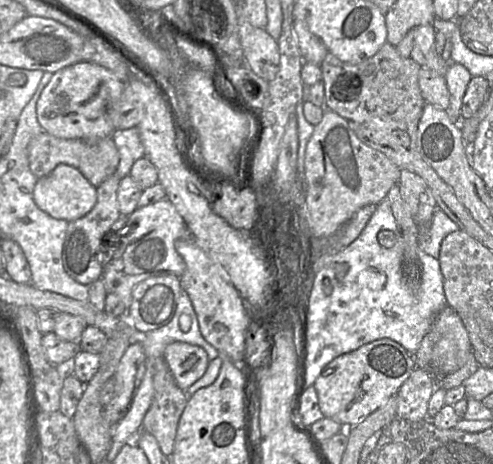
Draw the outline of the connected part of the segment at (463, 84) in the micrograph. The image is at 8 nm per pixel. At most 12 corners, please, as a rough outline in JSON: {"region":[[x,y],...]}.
{"region":[[450,62],[444,77],[450,93],[446,111],[460,125],[462,100],[472,76]]}

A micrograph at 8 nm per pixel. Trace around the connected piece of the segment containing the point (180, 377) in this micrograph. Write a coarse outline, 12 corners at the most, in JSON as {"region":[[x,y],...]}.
{"region":[[180,341],[164,359],[182,391],[209,363],[202,347]]}

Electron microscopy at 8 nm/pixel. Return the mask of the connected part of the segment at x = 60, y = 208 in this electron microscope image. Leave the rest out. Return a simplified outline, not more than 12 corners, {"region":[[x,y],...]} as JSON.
{"region":[[59,164],[38,179],[33,199],[49,216],[70,222],[97,202],[78,169]]}

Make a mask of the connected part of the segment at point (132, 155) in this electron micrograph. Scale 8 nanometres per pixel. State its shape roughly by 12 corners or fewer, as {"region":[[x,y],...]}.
{"region":[[137,126],[115,130],[119,152],[115,174],[122,179],[145,156]]}

